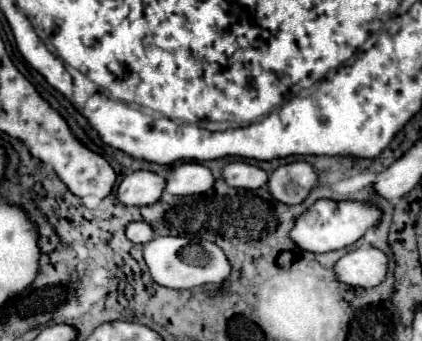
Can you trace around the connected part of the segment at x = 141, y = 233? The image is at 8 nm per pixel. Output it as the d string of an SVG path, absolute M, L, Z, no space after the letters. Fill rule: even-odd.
M138 221L138 223L130 223L126 227L126 237L132 243L146 243L146 241L152 241L156 237L156 233L154 233L154 229L150 229L150 225L146 225L144 221Z

